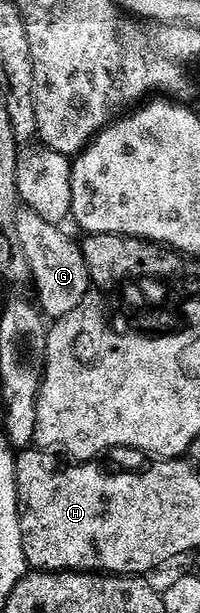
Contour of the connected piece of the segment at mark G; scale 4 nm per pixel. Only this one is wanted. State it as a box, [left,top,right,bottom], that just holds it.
[16,209,90,320]

